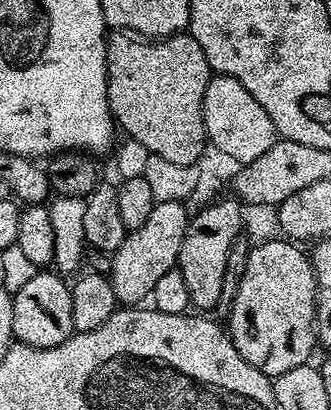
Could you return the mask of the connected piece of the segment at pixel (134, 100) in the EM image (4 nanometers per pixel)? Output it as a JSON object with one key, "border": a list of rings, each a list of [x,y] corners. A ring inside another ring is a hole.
{"border":[[[118,29],[106,40],[106,92],[115,124],[121,130],[123,127],[129,138],[140,141],[140,145],[144,145],[151,155],[164,157],[173,164],[197,164],[198,158],[208,148],[202,102],[211,78],[210,63],[204,57],[204,49],[200,49],[200,41],[193,39],[189,33],[139,37]]]}

